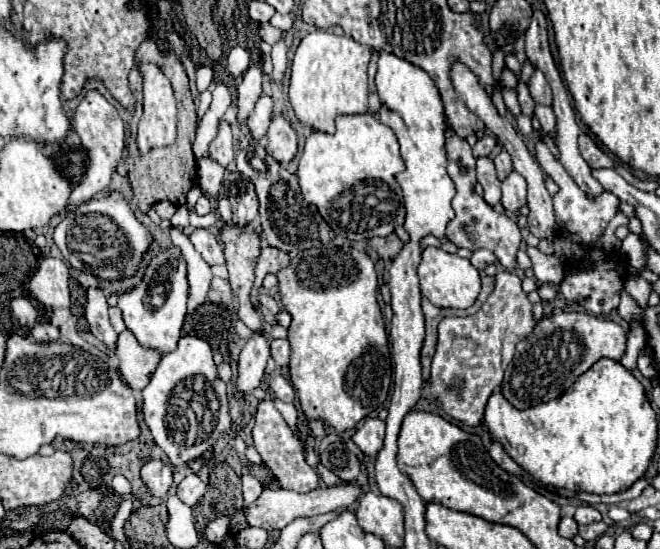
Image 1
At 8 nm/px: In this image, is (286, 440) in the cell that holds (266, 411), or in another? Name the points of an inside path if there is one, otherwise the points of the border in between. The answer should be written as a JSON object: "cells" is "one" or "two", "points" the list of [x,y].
{"cells":"one","points":[[282,424]]}

